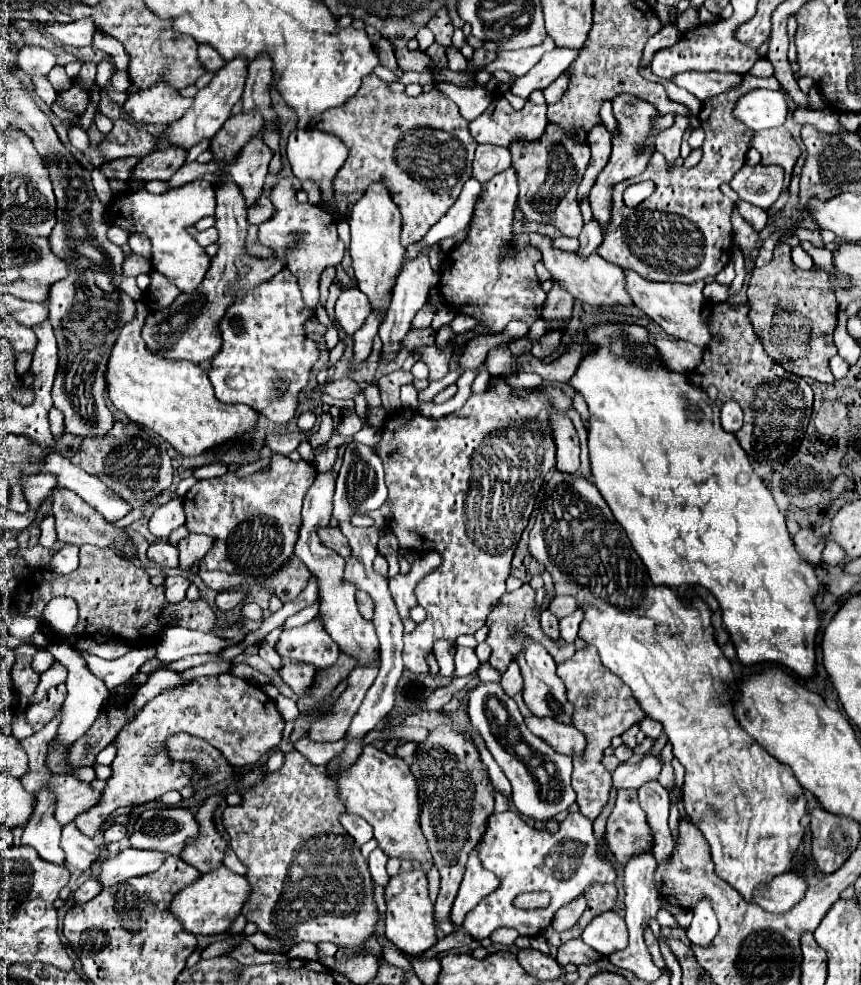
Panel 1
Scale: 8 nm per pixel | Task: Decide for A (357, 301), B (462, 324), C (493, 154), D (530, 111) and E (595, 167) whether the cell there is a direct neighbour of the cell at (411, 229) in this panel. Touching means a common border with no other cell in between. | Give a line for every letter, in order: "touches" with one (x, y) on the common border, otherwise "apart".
A: apart
B: apart
C: touches (472, 160)
D: touches (471, 134)
E: apart

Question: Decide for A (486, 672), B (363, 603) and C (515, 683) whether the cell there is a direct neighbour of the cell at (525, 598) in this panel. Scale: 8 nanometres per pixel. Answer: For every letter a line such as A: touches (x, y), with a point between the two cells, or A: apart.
A: touches (494, 668)
B: apart
C: touches (507, 667)

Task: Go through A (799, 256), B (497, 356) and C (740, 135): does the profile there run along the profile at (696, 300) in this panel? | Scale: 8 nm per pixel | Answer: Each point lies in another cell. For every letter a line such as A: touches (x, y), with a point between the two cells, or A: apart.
A: apart
B: apart
C: touches (660, 281)

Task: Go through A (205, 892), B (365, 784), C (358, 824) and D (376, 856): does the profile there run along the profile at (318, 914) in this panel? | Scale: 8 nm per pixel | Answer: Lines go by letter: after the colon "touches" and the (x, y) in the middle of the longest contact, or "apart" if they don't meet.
A: touches (248, 894)
B: touches (335, 788)
C: touches (347, 831)
D: touches (370, 872)

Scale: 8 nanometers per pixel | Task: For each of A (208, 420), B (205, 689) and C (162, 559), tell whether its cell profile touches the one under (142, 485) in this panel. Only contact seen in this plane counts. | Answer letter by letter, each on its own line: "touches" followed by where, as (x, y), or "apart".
A: touches (147, 430)
B: apart
C: apart

